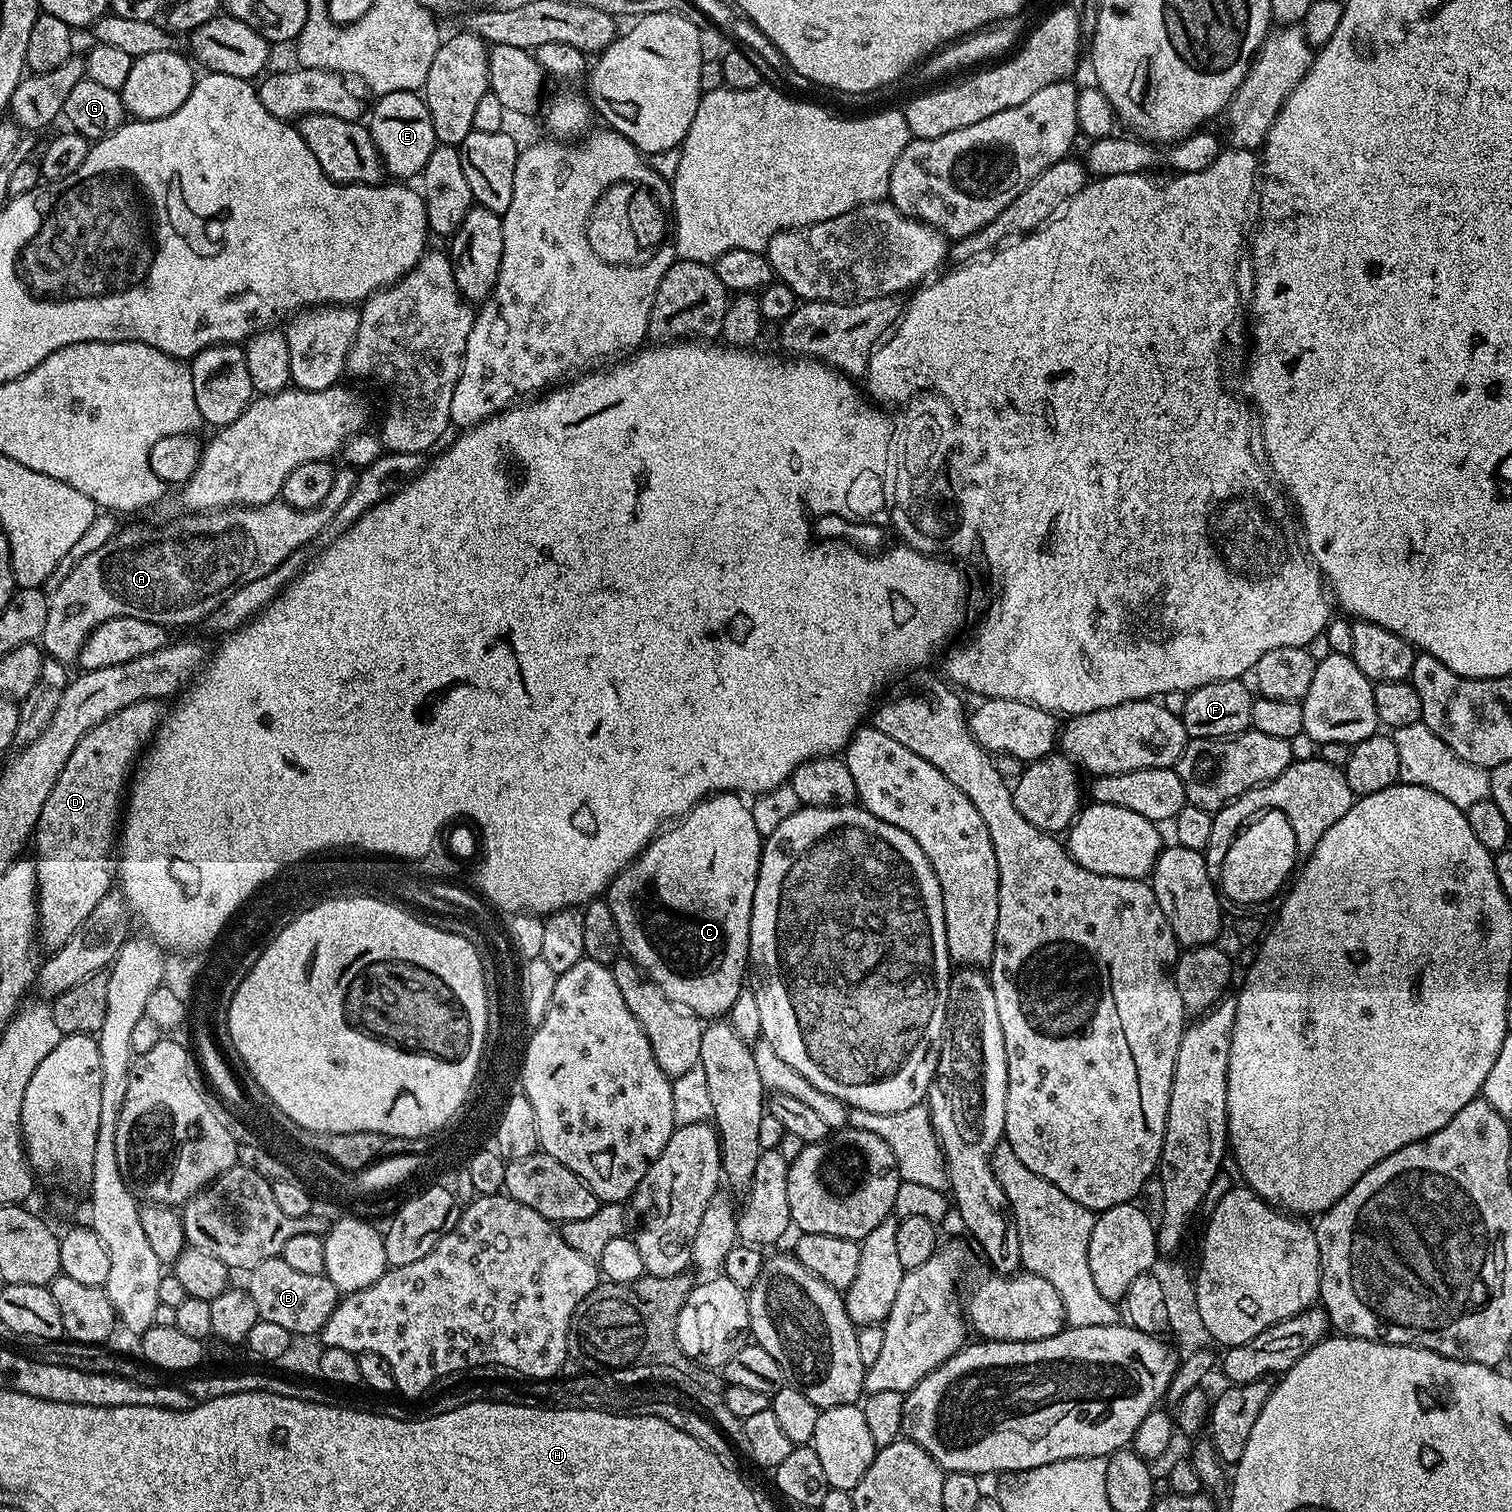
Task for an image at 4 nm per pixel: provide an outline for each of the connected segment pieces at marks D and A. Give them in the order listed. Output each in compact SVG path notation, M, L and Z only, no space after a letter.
M155 699L138 701L118 710L100 725L94 726L74 746L73 753L67 758L50 796L42 806L41 816L34 831L34 863L38 893L38 940L43 947L45 944L48 950L61 948L80 929L82 922L90 918L90 910L94 910L94 906L102 902L104 895L113 891L114 849L118 844L122 805L126 800L126 789L129 787L134 765L141 759L144 740L151 741L157 731L155 728L160 724L159 706L161 705Z
M336 468L334 486L326 493L326 498L310 510L298 510L283 502L259 504L257 508L237 506L228 514L184 514L181 520L168 524L165 528L148 528L144 532L144 545L136 548L136 532L124 528L117 536L112 536L101 548L88 552L68 572L68 577L48 596L48 613L42 637L42 648L51 659L68 666L79 661L80 651L86 638L102 622L110 618L142 618L155 624L196 624L204 620L215 608L223 609L228 599L241 590L255 585L256 580L279 569L287 556L301 551L316 535L327 529L328 523L338 514L342 502L354 490L358 472L355 468Z

